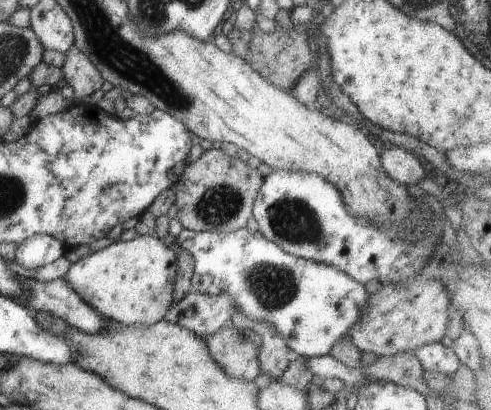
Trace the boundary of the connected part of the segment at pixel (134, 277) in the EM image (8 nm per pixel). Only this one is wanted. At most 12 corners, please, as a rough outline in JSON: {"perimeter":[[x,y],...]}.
{"perimeter":[[114,241],[62,277],[91,309],[151,327],[175,303],[176,253]]}

